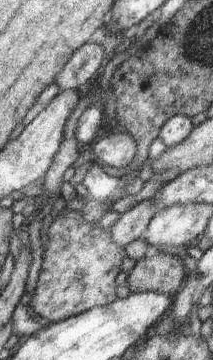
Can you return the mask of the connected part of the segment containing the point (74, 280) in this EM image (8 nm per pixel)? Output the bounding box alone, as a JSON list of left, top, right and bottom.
[31,209,125,323]

